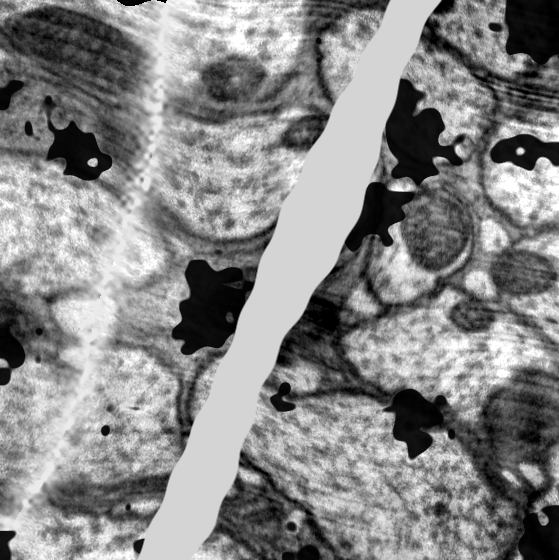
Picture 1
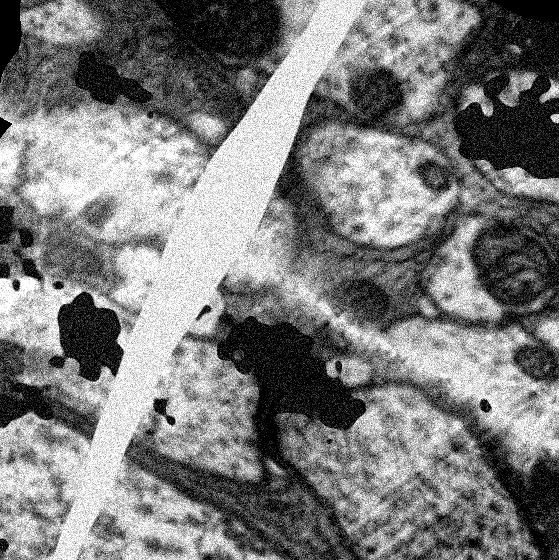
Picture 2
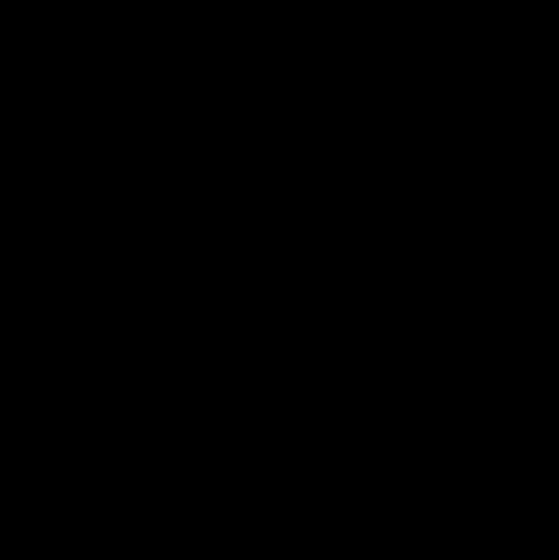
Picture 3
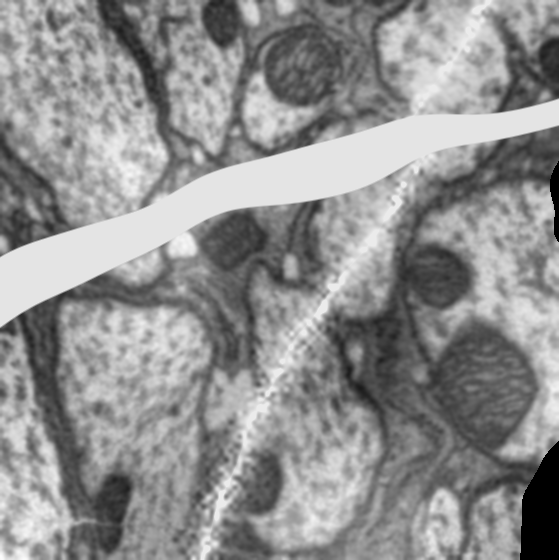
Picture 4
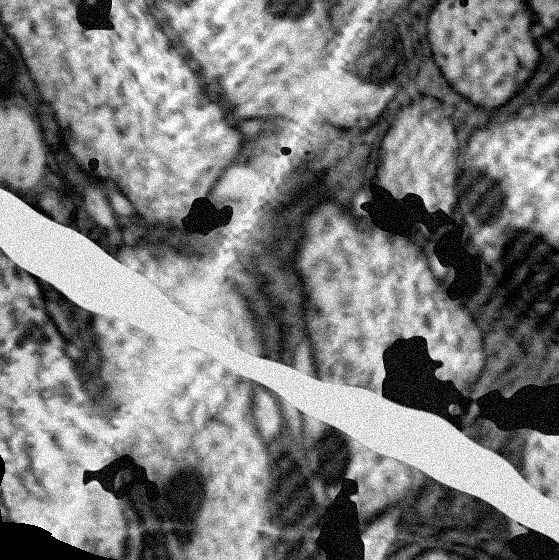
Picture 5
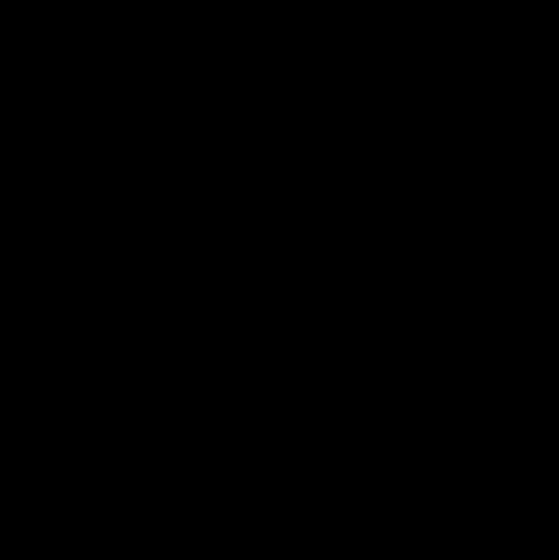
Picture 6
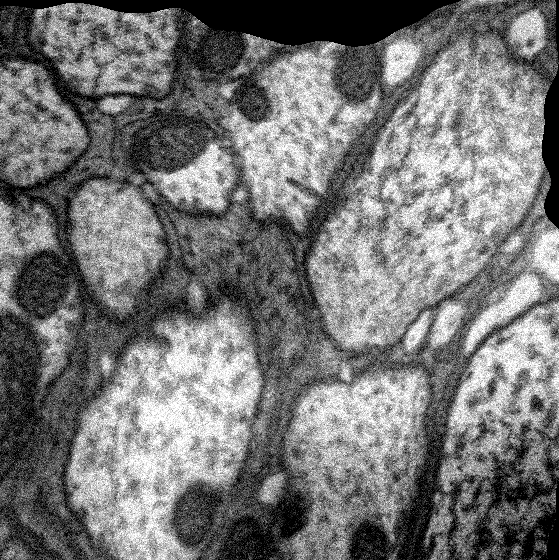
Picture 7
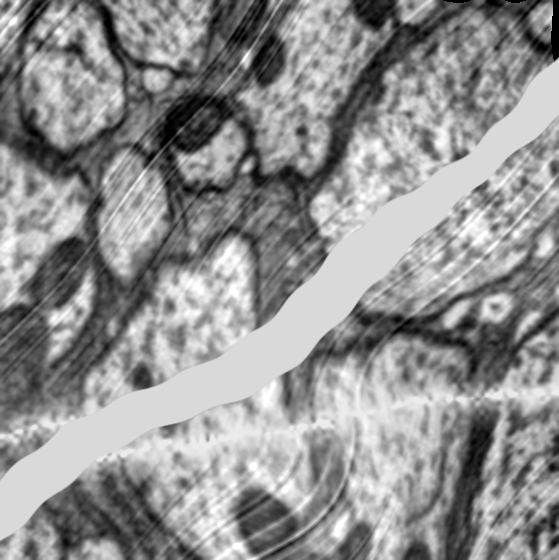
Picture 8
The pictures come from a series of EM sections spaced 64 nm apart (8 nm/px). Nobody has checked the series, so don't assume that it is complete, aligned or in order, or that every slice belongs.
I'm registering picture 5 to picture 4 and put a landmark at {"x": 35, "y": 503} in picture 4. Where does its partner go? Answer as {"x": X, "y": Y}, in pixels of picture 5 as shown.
{"x": 86, "y": 512}

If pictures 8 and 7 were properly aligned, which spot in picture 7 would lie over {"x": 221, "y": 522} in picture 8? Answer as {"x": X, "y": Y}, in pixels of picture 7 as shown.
{"x": 158, "y": 518}

